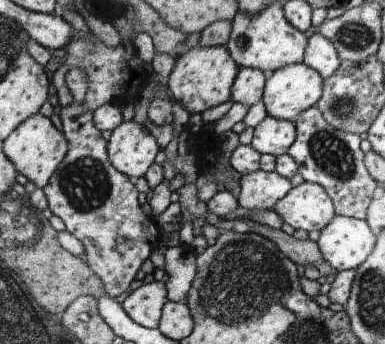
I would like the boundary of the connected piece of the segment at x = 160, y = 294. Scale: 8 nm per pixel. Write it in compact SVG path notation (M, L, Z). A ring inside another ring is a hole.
M154 280L132 291L121 303L121 306L128 314L128 317L139 326L158 328L162 311L164 311L168 299L165 283Z

